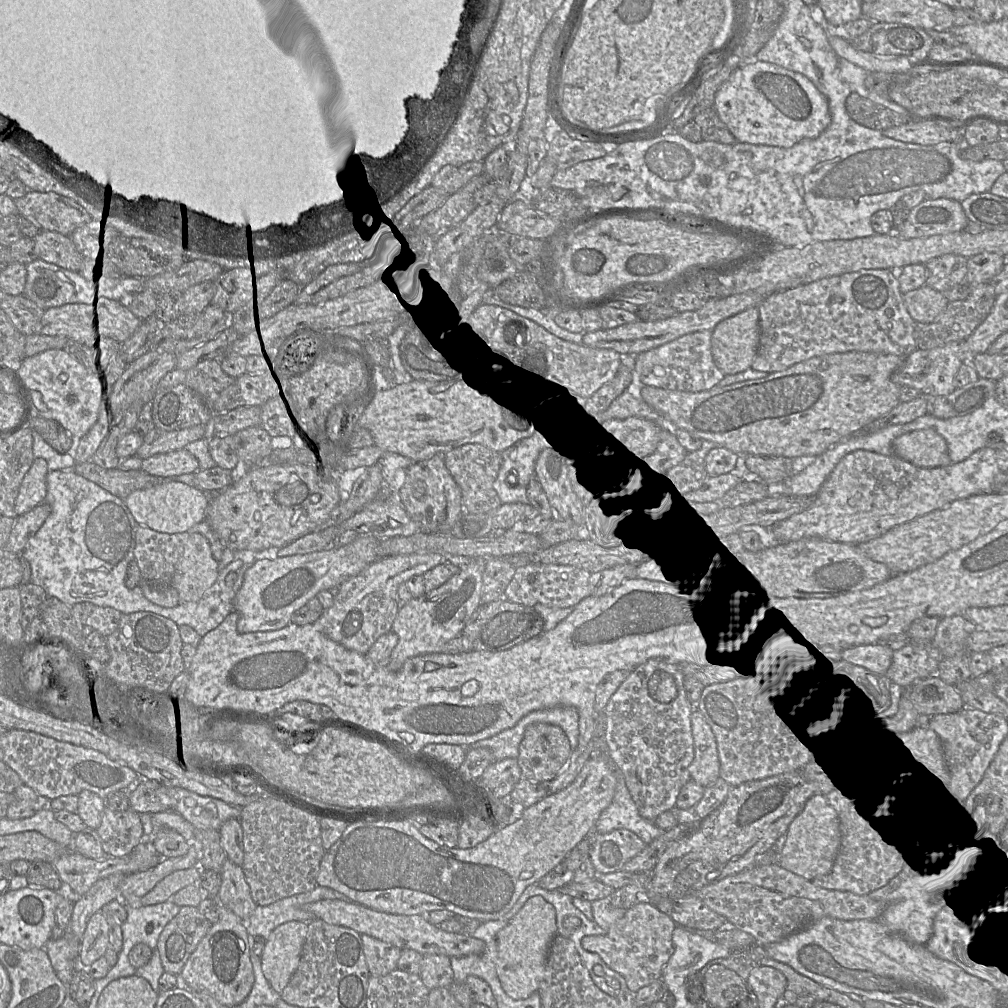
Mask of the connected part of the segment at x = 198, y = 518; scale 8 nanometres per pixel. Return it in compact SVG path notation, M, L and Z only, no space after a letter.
M165 481L157 486L136 490L124 500L136 522L160 533L183 533L204 521L210 495L201 489L179 482Z

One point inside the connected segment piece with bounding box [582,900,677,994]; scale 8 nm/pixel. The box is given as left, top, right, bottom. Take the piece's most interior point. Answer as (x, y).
(638, 946)

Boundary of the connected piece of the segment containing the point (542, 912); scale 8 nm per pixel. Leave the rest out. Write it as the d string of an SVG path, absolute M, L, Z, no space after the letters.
M542 896L529 898L517 914L497 934L497 975L506 994L514 1000L538 993L545 976L553 939L558 934L554 906Z

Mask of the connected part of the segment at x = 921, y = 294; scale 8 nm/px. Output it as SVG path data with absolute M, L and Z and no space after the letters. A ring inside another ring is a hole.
M927 284L903 294L908 313L915 322L931 323L947 307L946 297Z

